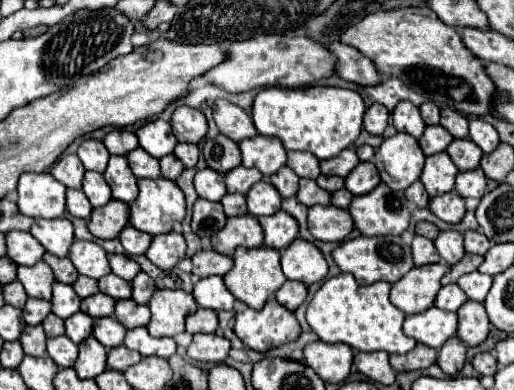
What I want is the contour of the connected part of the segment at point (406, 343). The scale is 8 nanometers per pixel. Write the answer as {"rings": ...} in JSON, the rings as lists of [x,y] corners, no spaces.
{"rings":[[[339,273],[337,277],[327,279],[321,285],[321,289],[315,293],[311,303],[307,305],[307,313],[305,313],[307,323],[325,343],[347,343],[355,351],[385,351],[385,353],[401,353],[401,355],[409,353],[417,345],[417,341],[403,335],[401,325],[405,321],[405,313],[389,301],[389,289],[391,289],[389,283],[375,283],[363,287],[357,285],[357,281],[349,273]]]}

